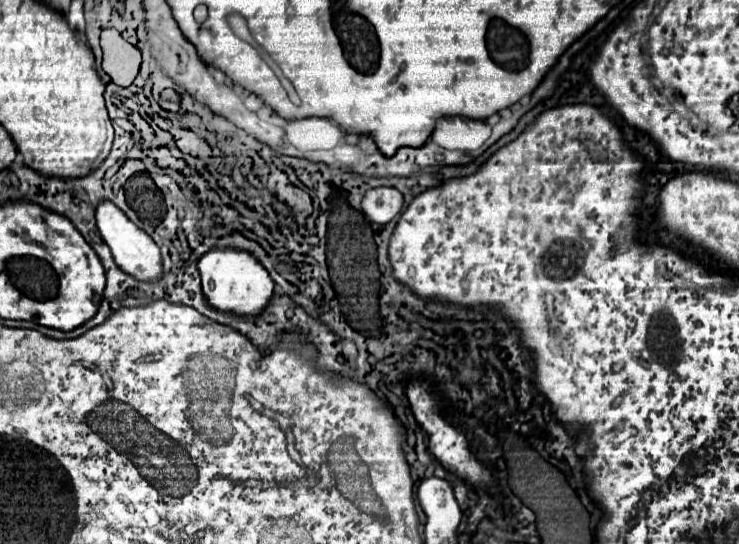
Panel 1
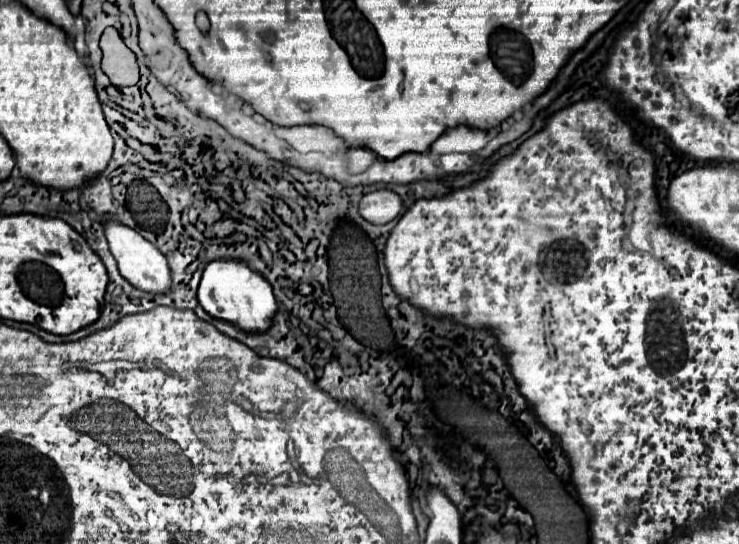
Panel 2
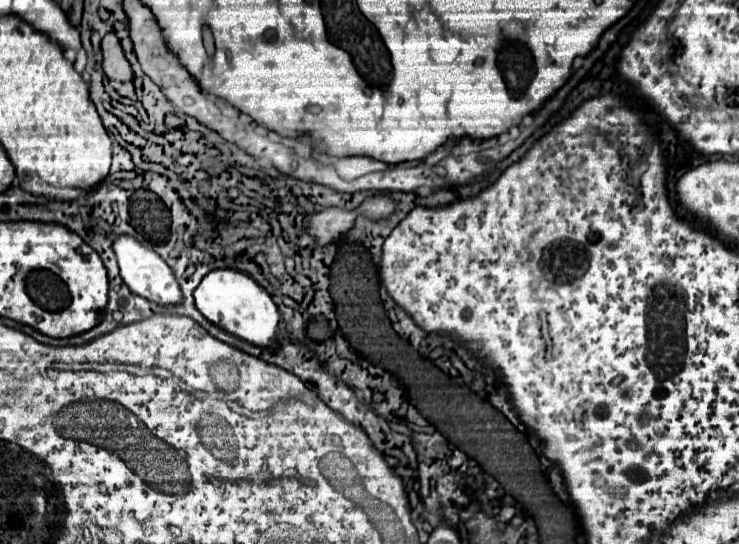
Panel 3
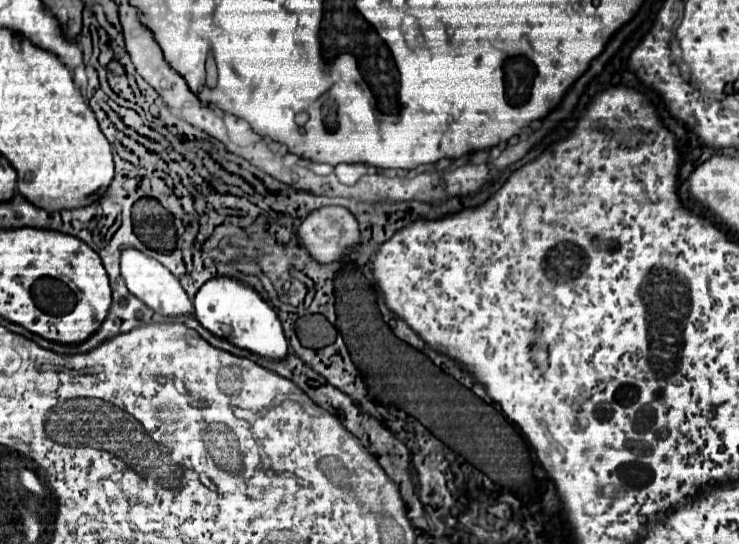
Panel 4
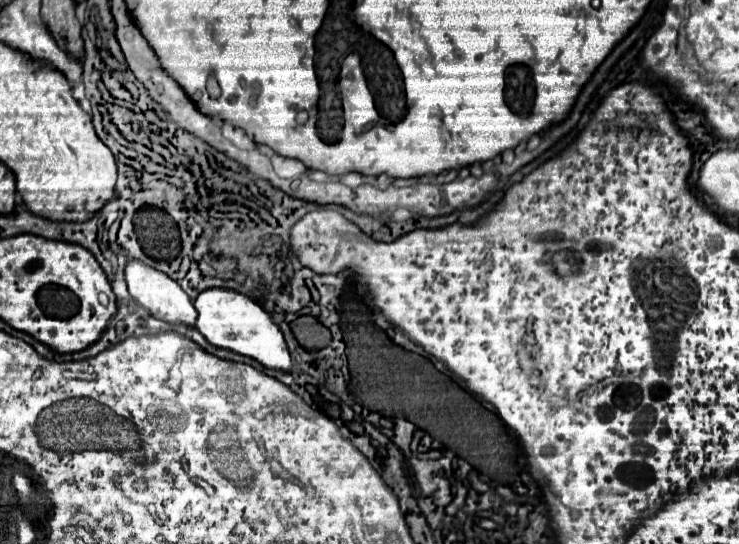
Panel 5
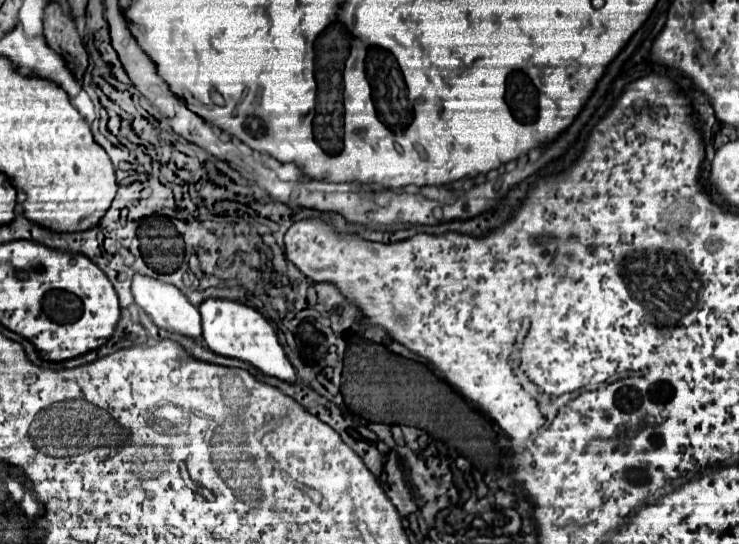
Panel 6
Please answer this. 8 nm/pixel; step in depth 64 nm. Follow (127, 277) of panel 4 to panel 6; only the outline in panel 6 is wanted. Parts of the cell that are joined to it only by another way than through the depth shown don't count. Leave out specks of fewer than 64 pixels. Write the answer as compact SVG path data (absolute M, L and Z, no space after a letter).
M136 272L132 276L132 296L136 300L136 304L154 320L156 326L166 328L170 332L178 332L178 334L186 334L192 338L200 338L200 312L196 306L190 304L190 300L174 286L168 282L162 282L154 276L146 276Z

